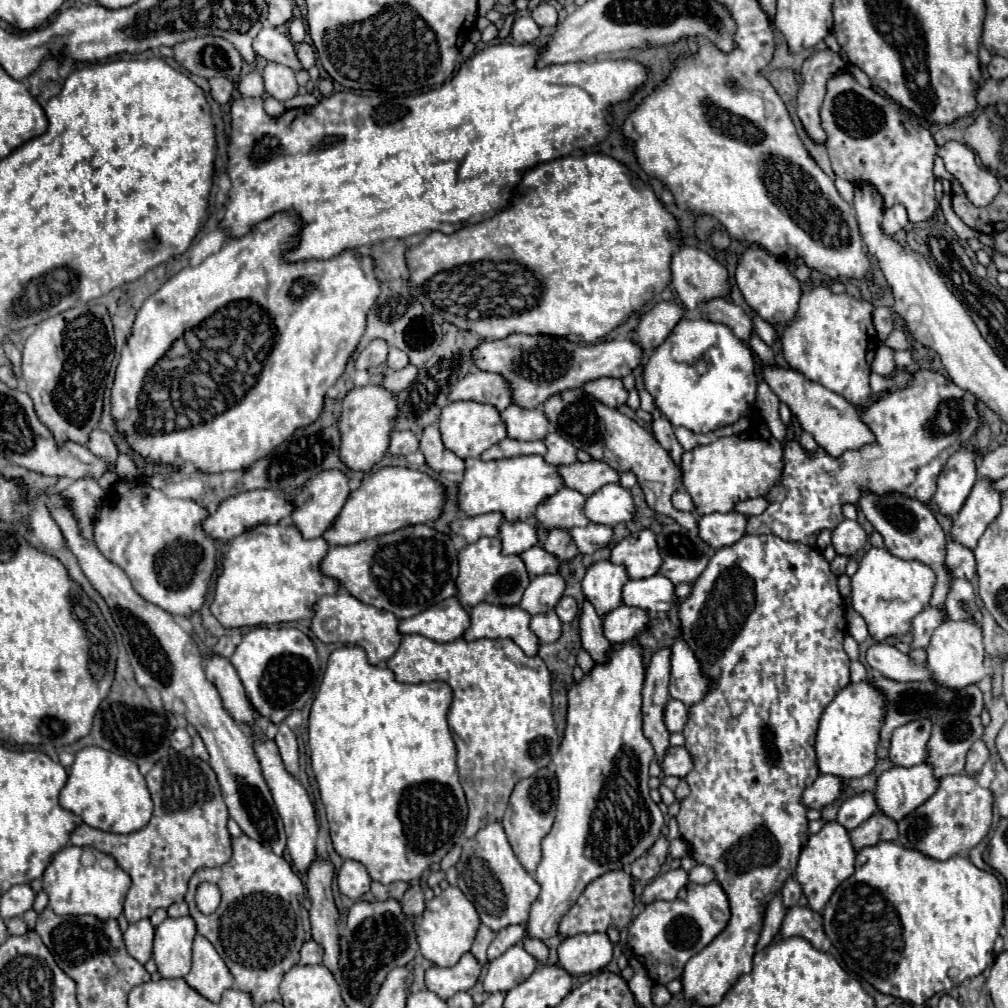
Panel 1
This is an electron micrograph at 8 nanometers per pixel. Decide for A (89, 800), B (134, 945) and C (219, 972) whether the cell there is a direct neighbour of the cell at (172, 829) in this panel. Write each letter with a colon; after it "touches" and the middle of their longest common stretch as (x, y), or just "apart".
A: touches (136, 829)
B: touches (139, 920)
C: apart

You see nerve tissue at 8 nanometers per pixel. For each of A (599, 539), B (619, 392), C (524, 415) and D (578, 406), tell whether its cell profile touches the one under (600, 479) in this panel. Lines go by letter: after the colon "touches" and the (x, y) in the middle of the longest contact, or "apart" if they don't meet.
A: apart
B: apart
C: apart
D: touches (606, 463)

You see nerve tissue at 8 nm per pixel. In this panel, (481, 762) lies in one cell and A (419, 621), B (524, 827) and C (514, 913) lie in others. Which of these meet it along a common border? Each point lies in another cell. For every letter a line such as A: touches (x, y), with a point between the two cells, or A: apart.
A: touches (432, 639)
B: touches (513, 788)
C: touches (481, 827)

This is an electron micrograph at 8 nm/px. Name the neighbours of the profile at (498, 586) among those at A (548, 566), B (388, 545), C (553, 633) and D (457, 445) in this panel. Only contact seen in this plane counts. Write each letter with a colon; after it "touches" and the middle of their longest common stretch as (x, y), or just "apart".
A: touches (525, 566)
B: touches (458, 573)
C: apart
D: apart

